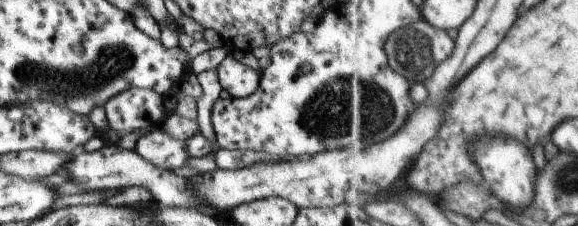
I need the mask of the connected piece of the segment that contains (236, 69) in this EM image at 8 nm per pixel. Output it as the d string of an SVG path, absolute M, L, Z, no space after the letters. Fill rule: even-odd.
M233 53L223 59L216 71L222 89L229 92L232 98L247 98L259 87L261 73L236 61Z

